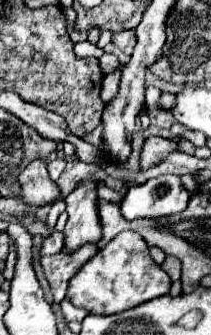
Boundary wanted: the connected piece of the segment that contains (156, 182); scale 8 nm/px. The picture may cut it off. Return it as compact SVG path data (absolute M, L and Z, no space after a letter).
M160 175L144 185L128 187L120 209L124 219L158 219L182 213L188 199L190 195L178 175Z

